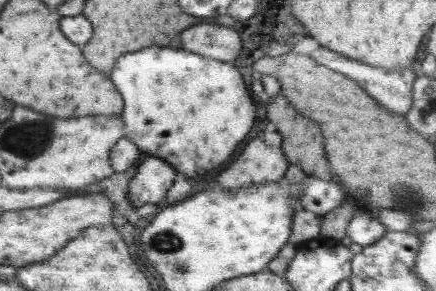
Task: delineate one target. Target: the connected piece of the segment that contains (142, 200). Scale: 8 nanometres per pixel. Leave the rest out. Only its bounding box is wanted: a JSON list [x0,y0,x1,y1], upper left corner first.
[127,156,177,209]

